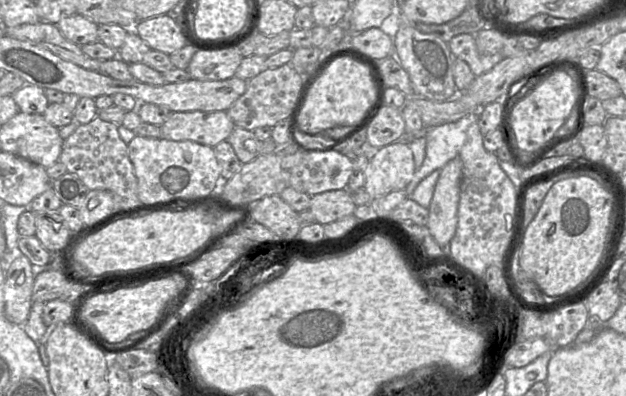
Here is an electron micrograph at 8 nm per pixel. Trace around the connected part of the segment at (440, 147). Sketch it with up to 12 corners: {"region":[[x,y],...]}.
{"region":[[478,112],[425,129],[425,158],[405,188],[459,155]]}

